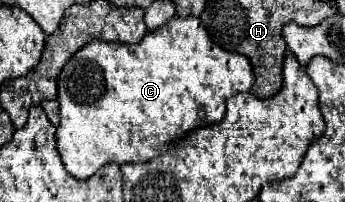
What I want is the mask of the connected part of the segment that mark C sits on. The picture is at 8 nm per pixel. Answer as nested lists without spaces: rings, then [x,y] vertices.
[[[174,16],[172,22],[166,22],[160,30],[148,30],[136,44],[92,40],[82,46],[70,62],[66,62],[58,76],[58,154],[66,170],[80,180],[90,178],[108,162],[126,164],[152,160],[160,154],[160,150],[168,150],[168,144],[186,132],[220,122],[226,114],[226,98],[238,92],[248,92],[252,84],[254,74],[248,58],[216,46],[196,16]]]

